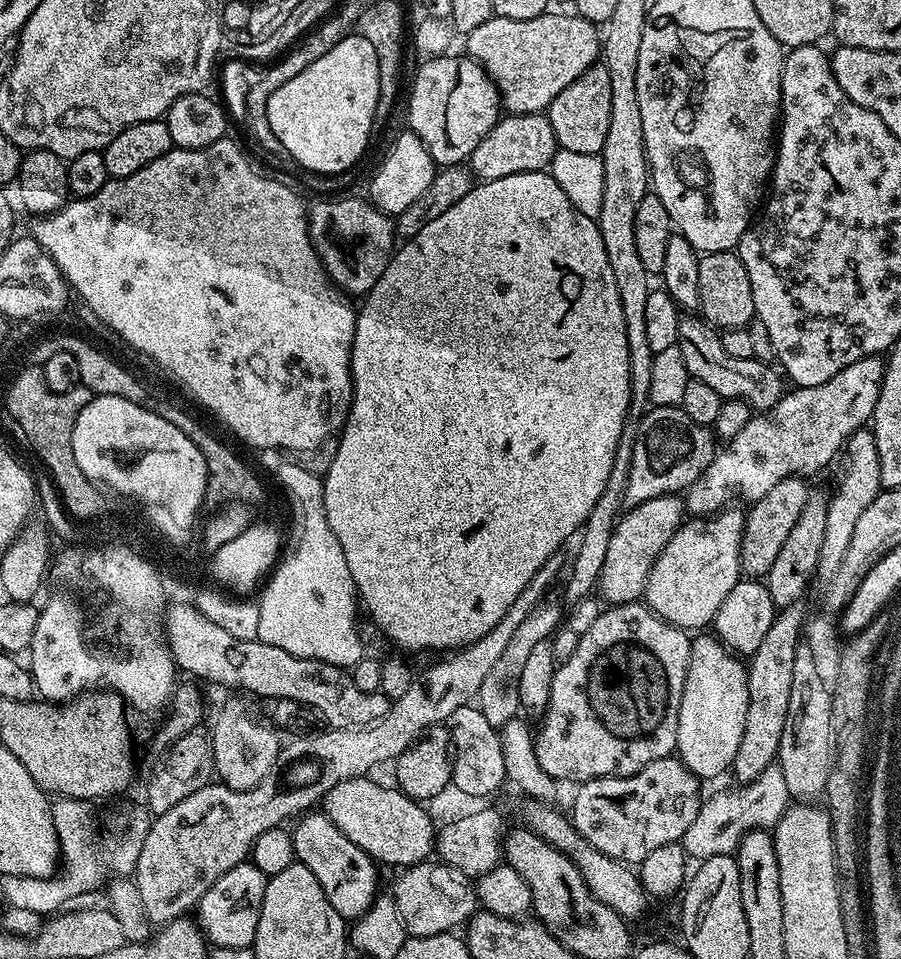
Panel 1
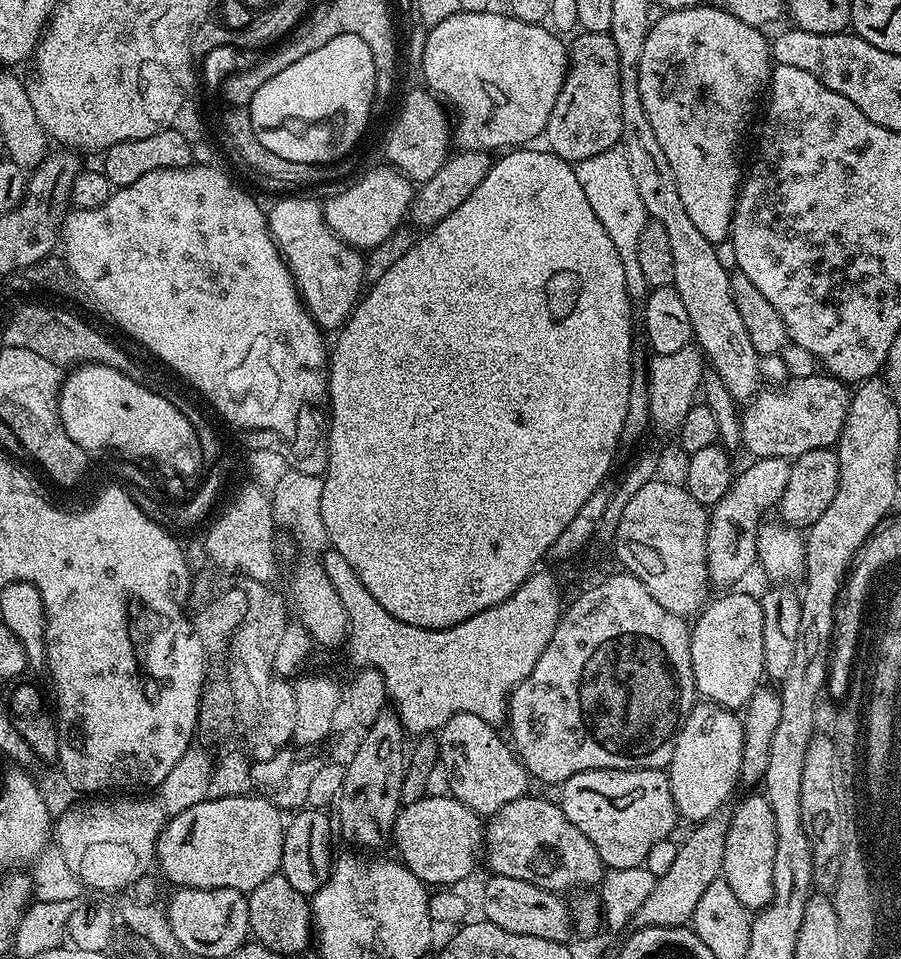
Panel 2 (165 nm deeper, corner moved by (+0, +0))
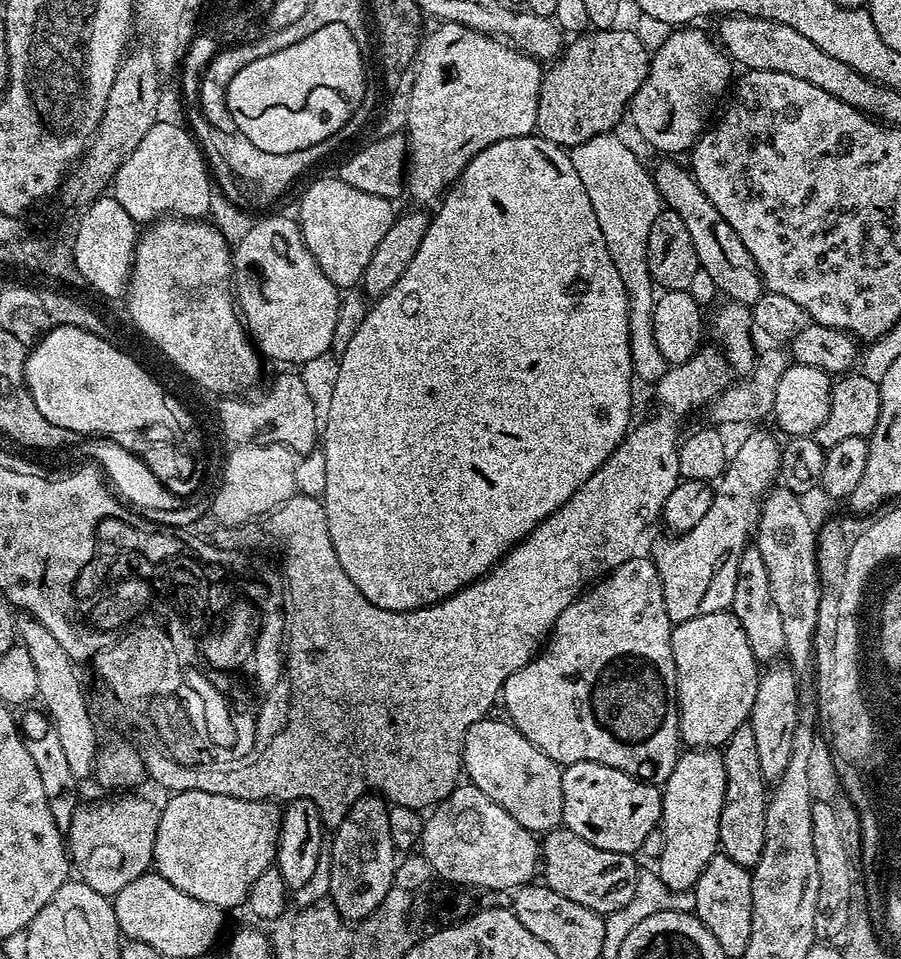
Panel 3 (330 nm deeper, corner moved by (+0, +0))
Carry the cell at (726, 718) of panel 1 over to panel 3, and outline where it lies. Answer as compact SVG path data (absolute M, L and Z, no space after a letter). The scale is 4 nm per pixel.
M694 748L678 758L670 778L662 785L660 824L664 834L658 873L674 891L695 889L702 870L720 848L718 822L726 798L726 766L723 751Z

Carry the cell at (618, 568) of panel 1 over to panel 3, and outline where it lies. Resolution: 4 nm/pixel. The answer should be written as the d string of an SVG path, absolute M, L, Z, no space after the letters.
M752 432L740 444L740 449L735 449L734 455L729 459L727 468L724 469L724 475L720 477L714 488L712 505L710 510L706 510L706 514L702 517L702 522L698 522L698 526L694 526L688 532L679 534L665 535L665 540L660 540L653 546L650 551L650 558L656 564L656 569L660 575L662 582L662 598L666 602L666 614L672 619L673 625L681 624L682 622L690 622L690 618L702 618L702 614L714 614L715 612L727 612L732 607L734 602L734 582L738 582L738 562L742 562L742 554L750 546L750 537L753 535L754 526L759 522L760 507L764 502L765 496L772 491L777 483L780 474L780 455L782 453L781 441L776 441L768 432Z

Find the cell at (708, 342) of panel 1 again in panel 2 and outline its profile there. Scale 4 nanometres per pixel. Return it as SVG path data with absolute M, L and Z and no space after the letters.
M817 374L810 378L789 379L783 386L776 386L769 396L757 394L752 397L746 410L739 413L741 438L743 447L752 451L753 457L782 458L789 462L810 450L832 448L842 434L842 426L846 422L850 388L843 380L836 379L831 374Z

